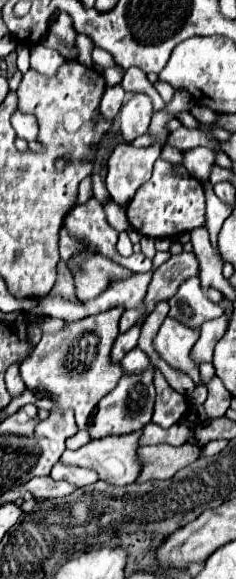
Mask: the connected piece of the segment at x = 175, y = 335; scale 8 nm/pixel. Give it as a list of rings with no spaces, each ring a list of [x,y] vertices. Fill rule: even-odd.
[[[167,317],[157,337],[153,339],[153,347],[161,355],[161,359],[165,359],[173,369],[189,375],[195,381],[195,385],[203,385],[199,367],[191,357],[191,349],[197,343],[197,339],[199,339],[199,329],[191,329]]]

